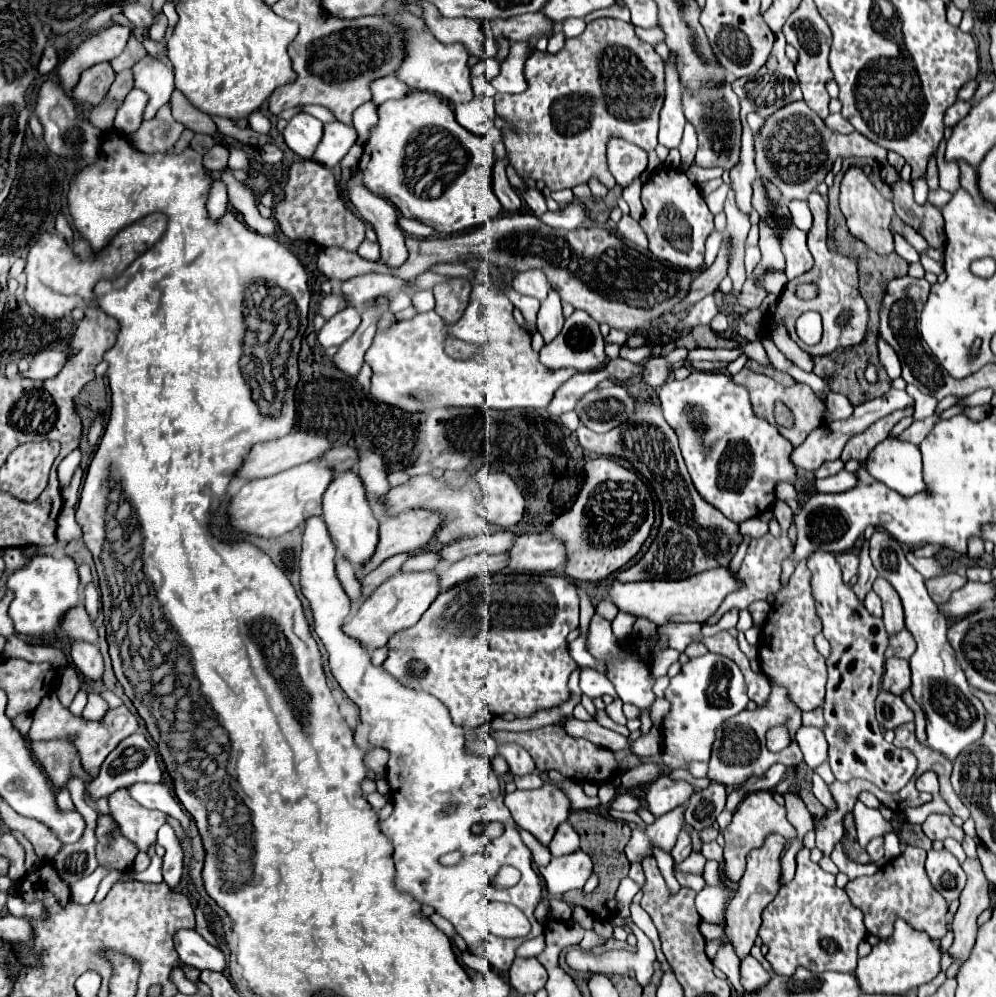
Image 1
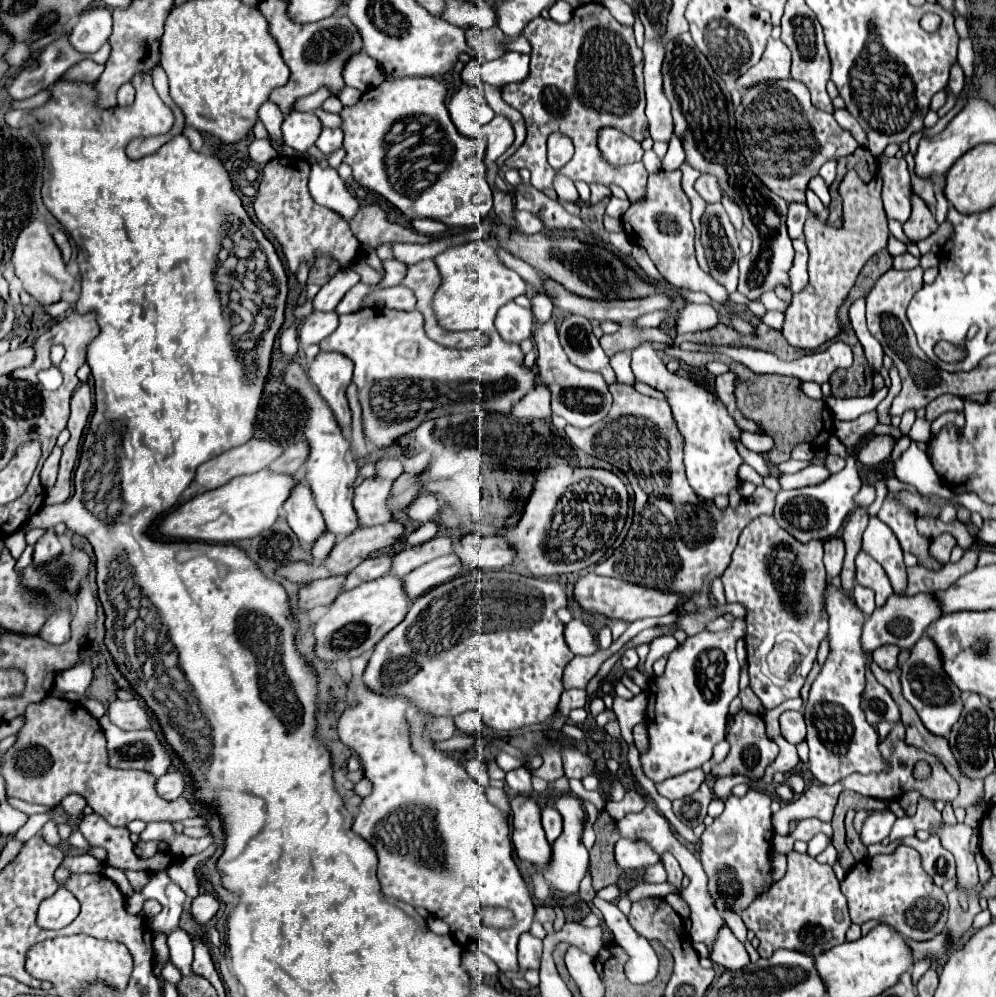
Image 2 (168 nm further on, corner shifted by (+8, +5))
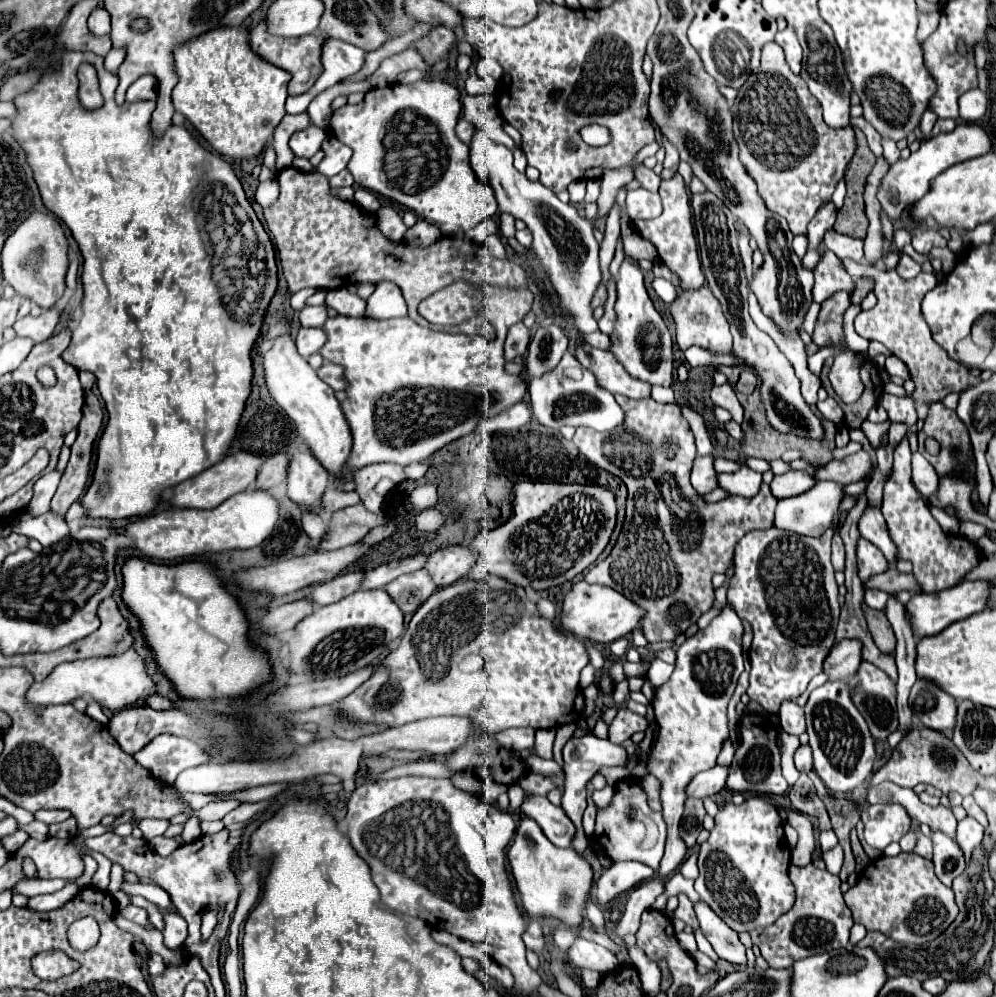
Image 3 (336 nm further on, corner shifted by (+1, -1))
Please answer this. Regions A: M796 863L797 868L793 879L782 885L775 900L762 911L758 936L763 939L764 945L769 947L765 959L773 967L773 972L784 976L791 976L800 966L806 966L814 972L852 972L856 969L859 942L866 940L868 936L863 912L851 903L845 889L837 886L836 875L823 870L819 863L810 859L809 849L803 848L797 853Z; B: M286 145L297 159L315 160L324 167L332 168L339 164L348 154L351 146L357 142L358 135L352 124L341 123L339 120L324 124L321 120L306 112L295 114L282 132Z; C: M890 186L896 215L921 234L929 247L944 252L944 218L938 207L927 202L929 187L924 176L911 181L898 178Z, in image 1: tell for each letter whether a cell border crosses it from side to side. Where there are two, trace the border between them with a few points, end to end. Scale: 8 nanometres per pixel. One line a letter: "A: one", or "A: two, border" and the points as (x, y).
A: one
B: two, border (324, 124), (322, 139), (312, 154), (312, 159)
C: two, border (910, 181), (914, 199), (918, 203), (926, 202)

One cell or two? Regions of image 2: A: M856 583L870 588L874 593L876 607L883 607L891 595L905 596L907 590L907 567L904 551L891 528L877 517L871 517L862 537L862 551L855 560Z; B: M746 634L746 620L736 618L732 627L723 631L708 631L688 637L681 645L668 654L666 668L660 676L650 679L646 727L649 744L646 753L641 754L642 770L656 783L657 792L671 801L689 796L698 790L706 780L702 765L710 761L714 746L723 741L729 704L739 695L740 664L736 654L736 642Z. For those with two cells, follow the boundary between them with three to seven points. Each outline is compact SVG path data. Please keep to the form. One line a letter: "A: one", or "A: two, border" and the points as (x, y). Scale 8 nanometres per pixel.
A: two, border (861, 551), (870, 555), (882, 567), (894, 594)
B: two, border (701, 767), (682, 771), (677, 775), (666, 777), (656, 783)

